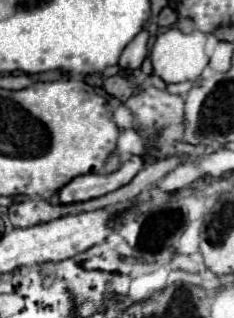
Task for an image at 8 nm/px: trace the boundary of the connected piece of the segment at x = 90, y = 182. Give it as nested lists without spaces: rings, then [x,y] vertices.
[[[132,155],[126,163],[120,165],[120,169],[116,173],[110,175],[82,175],[72,179],[66,187],[62,187],[58,191],[58,199],[60,203],[78,203],[78,201],[88,201],[88,199],[96,199],[102,197],[106,193],[112,193],[124,185],[128,185],[138,171],[144,167],[142,157]]]

